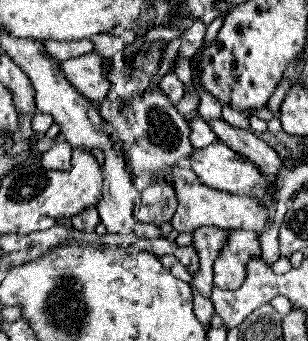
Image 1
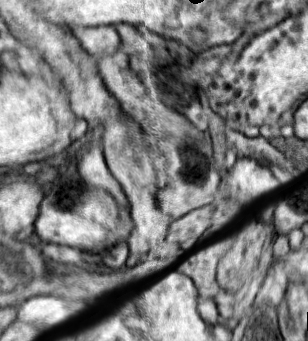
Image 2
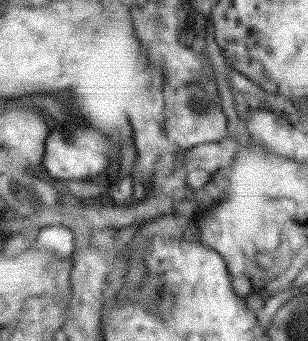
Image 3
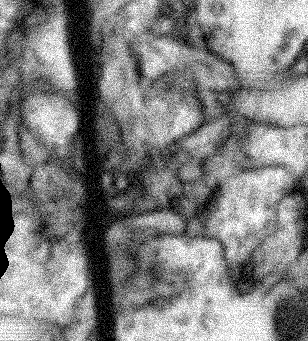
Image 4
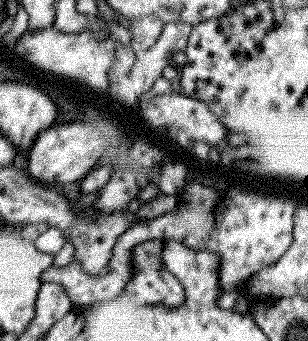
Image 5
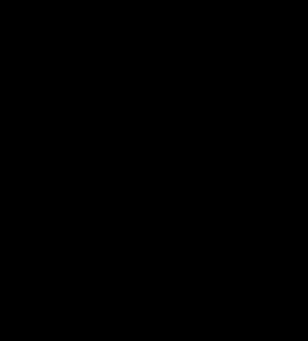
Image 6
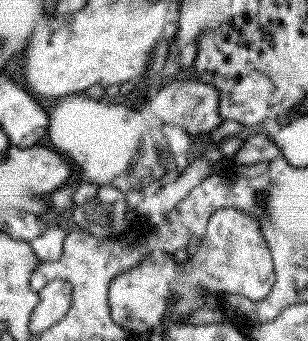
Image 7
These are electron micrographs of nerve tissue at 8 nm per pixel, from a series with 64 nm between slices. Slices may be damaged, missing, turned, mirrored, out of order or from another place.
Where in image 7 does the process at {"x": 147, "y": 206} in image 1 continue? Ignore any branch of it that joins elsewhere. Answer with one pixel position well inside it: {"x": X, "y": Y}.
{"x": 257, "y": 148}

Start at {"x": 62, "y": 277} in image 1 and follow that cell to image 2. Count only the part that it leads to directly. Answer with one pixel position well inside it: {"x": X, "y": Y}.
{"x": 135, "y": 308}

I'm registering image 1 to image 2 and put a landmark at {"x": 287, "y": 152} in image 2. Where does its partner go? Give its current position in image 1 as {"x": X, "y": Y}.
{"x": 275, "y": 148}

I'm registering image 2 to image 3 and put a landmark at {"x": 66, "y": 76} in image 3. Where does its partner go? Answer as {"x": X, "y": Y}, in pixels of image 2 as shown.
{"x": 59, "y": 141}

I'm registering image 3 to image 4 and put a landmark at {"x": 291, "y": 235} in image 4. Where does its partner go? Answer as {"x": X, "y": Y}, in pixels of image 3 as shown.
{"x": 305, "y": 257}

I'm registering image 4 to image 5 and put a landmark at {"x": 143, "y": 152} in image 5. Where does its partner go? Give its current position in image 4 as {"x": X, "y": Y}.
{"x": 125, "y": 159}

